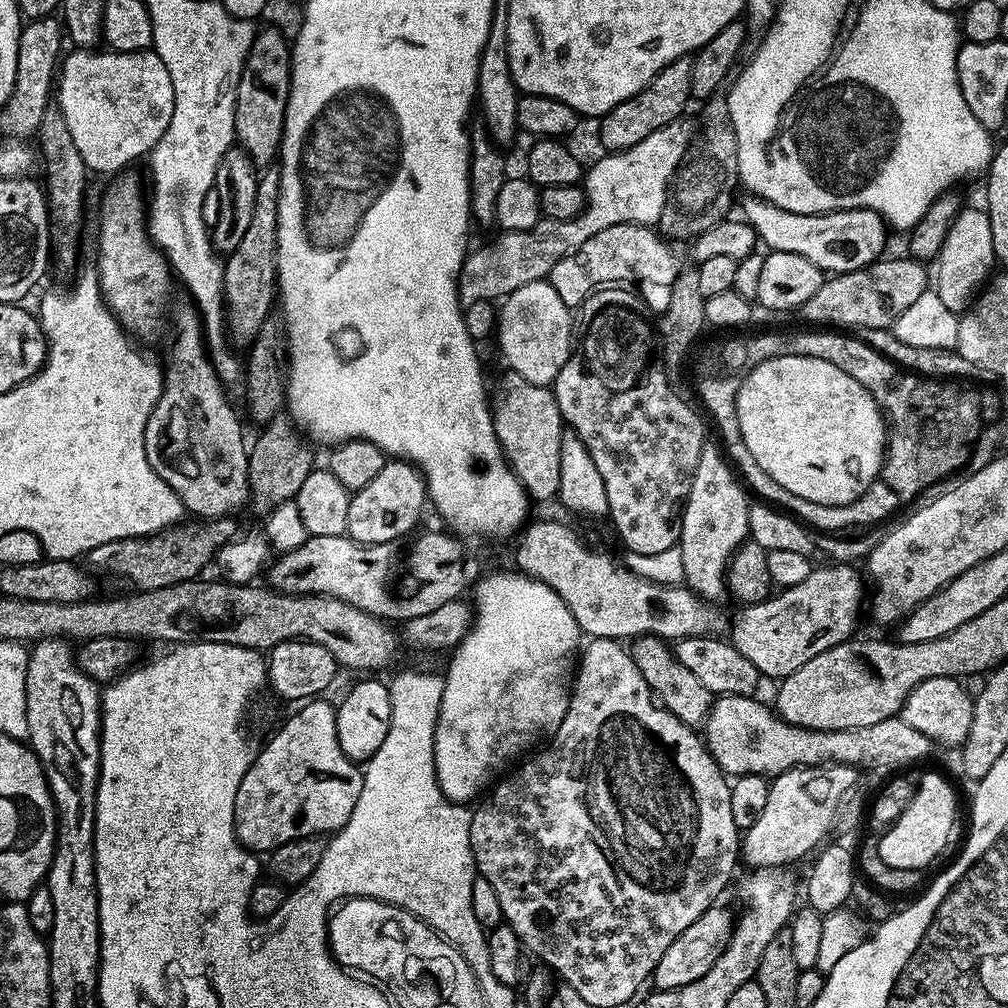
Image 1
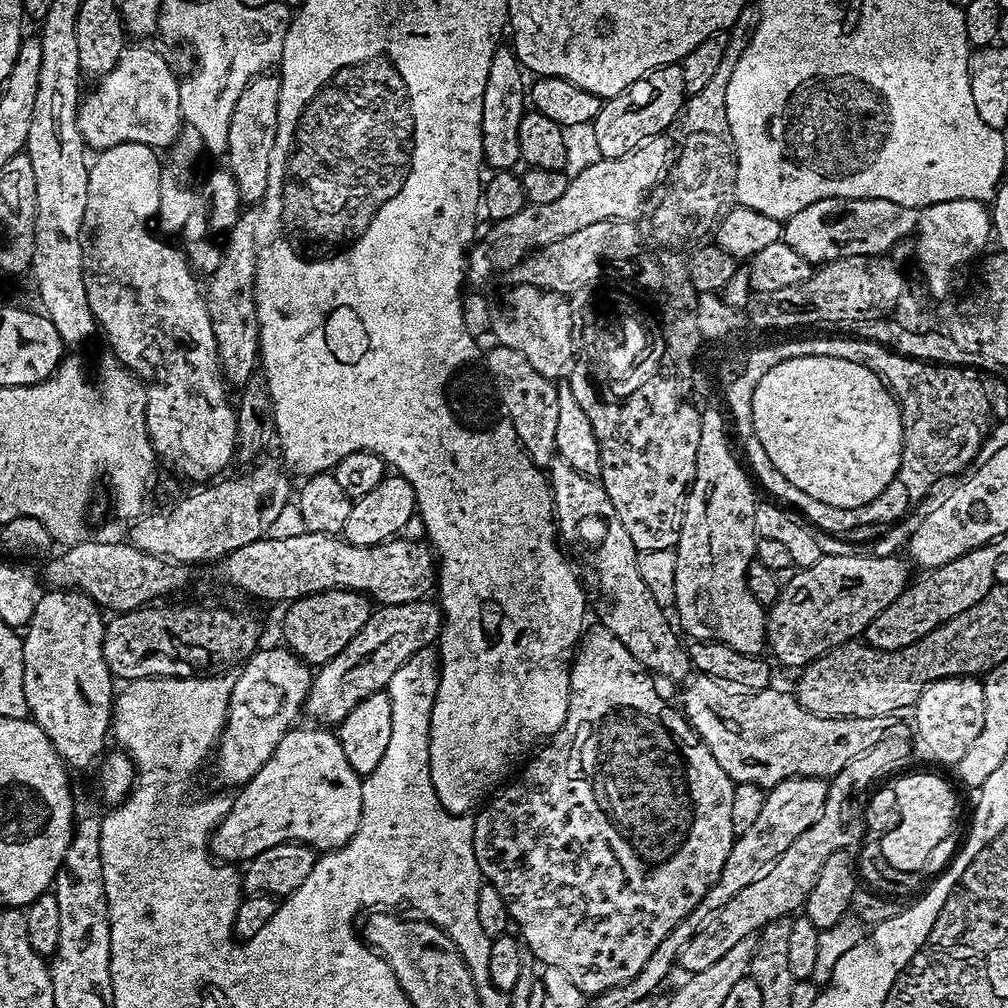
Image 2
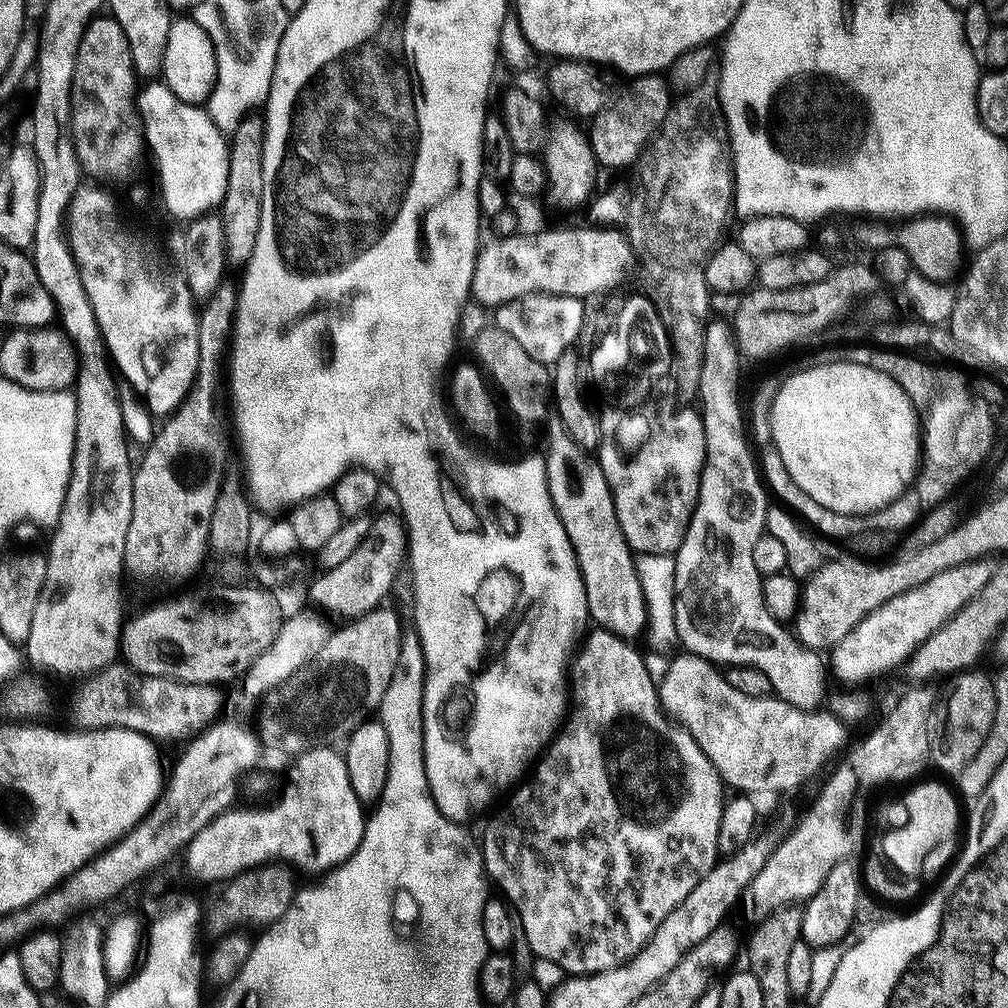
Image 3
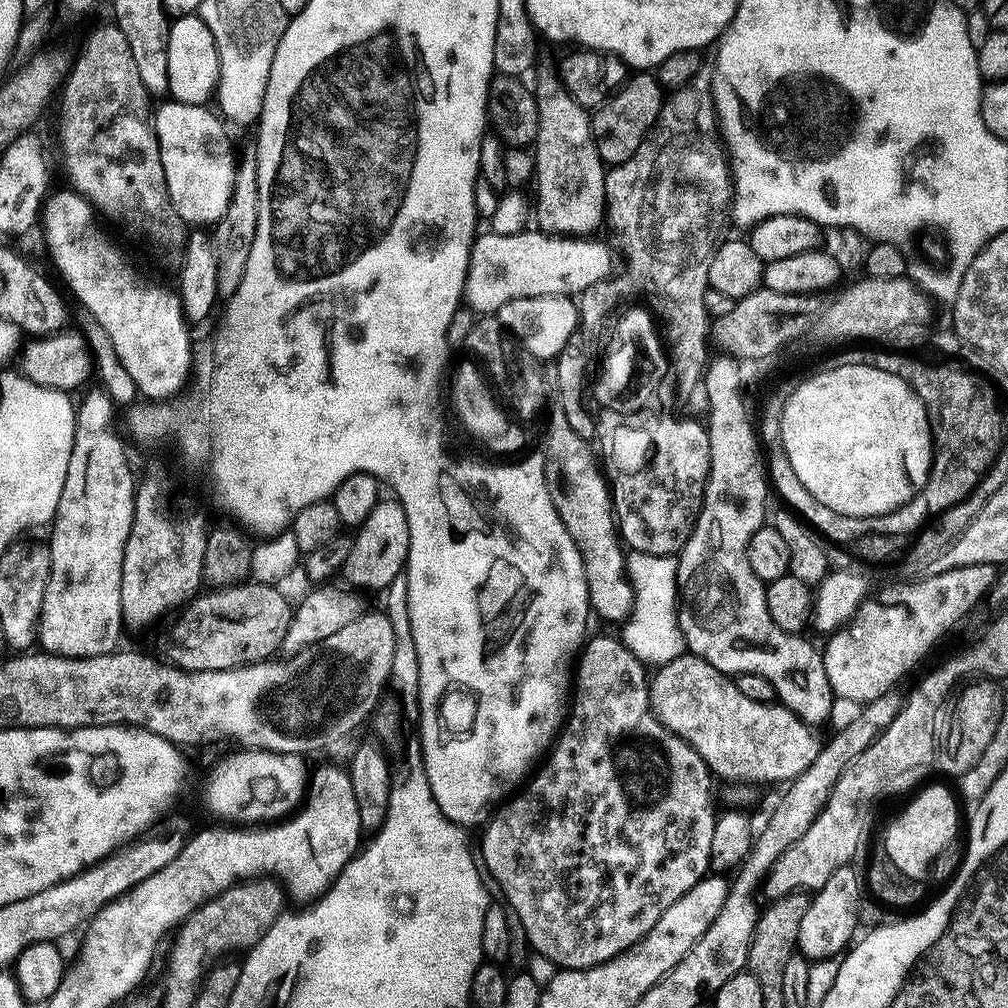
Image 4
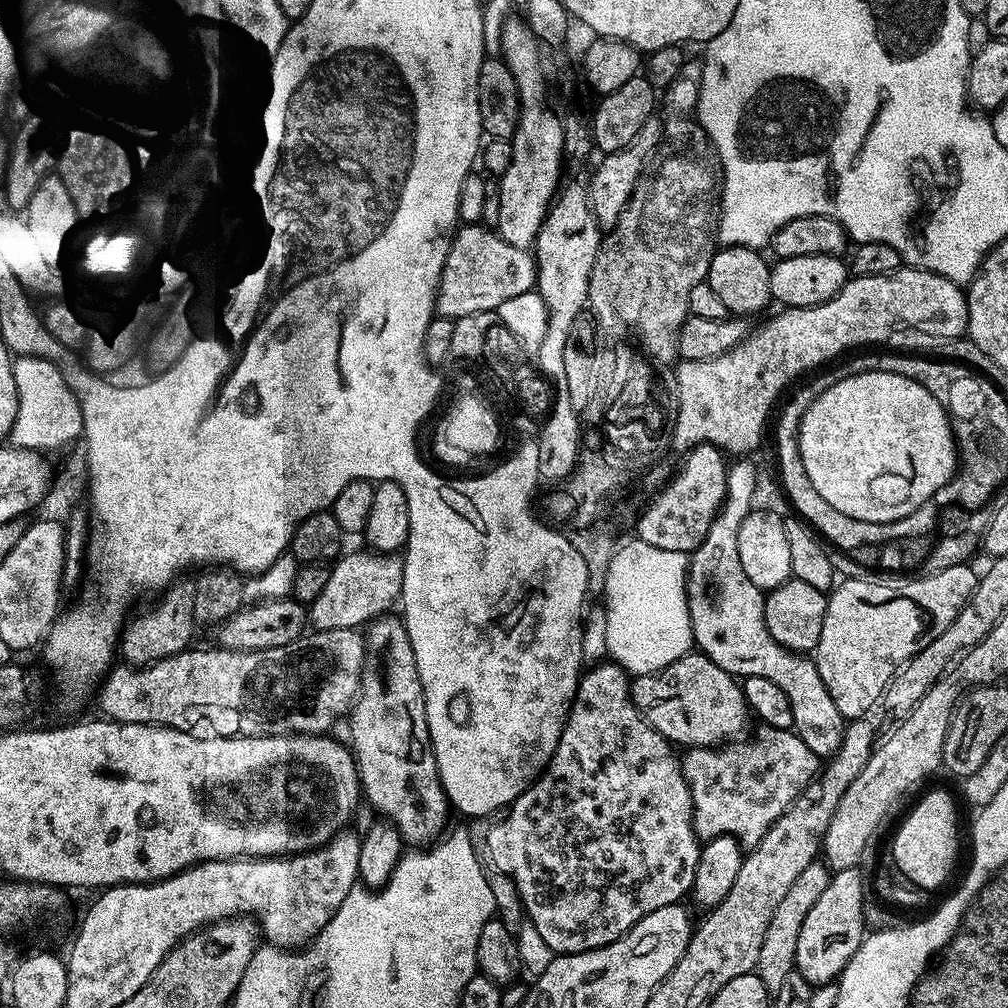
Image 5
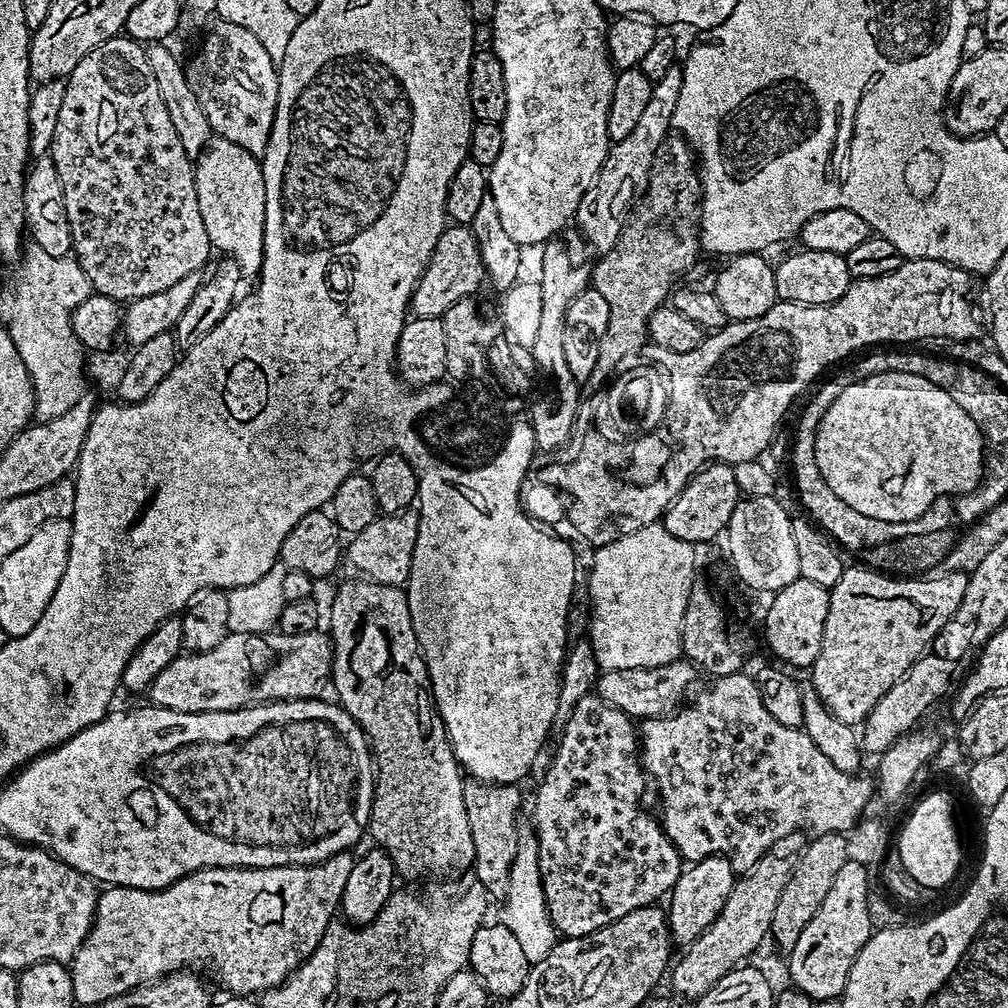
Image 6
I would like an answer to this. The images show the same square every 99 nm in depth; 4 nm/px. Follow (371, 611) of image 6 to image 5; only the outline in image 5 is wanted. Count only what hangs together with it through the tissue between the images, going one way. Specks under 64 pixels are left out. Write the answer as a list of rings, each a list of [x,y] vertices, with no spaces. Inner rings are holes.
[[[384,614],[366,628],[368,657],[360,678],[360,694],[350,713],[350,747],[356,758],[363,799],[367,803],[369,800],[381,817],[391,820],[401,837],[412,843],[409,845],[427,846],[445,831],[450,805],[432,753],[414,650],[403,619],[392,615]]]

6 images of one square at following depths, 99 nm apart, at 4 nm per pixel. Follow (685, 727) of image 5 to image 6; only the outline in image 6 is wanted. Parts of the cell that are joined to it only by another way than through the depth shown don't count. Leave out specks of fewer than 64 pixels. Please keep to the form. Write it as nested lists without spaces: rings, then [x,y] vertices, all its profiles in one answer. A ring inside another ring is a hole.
[[[684,658],[671,660],[669,664],[657,668],[631,668],[613,672],[604,670],[599,673],[594,692],[600,696],[602,702],[622,710],[627,716],[641,721],[655,720],[657,716],[667,716],[675,712],[685,703],[689,695],[688,687],[695,682],[696,676],[698,677],[696,665]]]

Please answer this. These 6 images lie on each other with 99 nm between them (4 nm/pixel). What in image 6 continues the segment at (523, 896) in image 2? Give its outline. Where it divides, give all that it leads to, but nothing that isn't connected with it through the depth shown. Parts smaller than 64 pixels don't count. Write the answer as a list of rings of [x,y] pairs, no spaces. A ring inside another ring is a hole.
[[[589,694],[577,702],[570,720],[559,733],[560,745],[556,748],[556,757],[544,776],[544,781],[536,788],[536,801],[532,804],[532,824],[538,850],[540,851],[541,884],[545,892],[546,910],[552,920],[553,927],[561,937],[589,936],[606,926],[610,926],[618,918],[626,918],[639,908],[651,908],[657,902],[663,901],[671,893],[672,887],[678,882],[682,871],[680,851],[670,842],[668,835],[660,826],[660,821],[655,815],[652,816],[640,805],[640,799],[644,796],[644,784],[646,785],[646,773],[641,765],[638,755],[638,728],[633,717],[627,716],[622,710],[602,702],[600,696]]]

